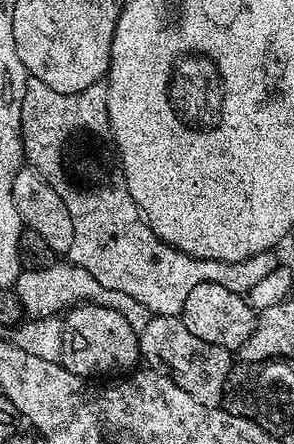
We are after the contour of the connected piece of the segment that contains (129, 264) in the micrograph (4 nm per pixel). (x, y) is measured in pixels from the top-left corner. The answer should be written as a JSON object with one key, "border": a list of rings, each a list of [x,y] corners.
{"border":[[[29,77],[26,83],[26,95],[22,99],[22,131],[20,132],[20,137],[27,140],[28,151],[31,154],[32,161],[36,161],[36,165],[40,165],[40,169],[44,169],[46,183],[50,183],[50,187],[54,187],[54,191],[58,191],[58,196],[61,197],[62,203],[66,203],[66,211],[70,211],[70,215],[74,219],[74,227],[76,228],[75,263],[87,266],[90,275],[94,275],[94,278],[98,279],[98,282],[102,283],[102,286],[108,287],[111,290],[122,291],[123,294],[138,299],[138,303],[142,307],[148,308],[153,315],[157,317],[161,317],[162,315],[179,317],[186,303],[186,295],[190,295],[190,291],[194,291],[194,287],[198,287],[198,283],[206,283],[207,281],[222,283],[222,287],[230,287],[230,291],[241,295],[247,294],[262,279],[271,277],[278,266],[278,261],[272,258],[273,254],[271,252],[259,253],[245,261],[211,261],[210,259],[198,259],[197,257],[186,255],[174,247],[170,247],[165,241],[158,239],[158,235],[154,235],[152,228],[144,223],[144,218],[140,215],[140,209],[134,203],[134,199],[126,187],[124,171],[120,168],[118,154],[112,140],[112,128],[110,127],[110,115],[108,114],[108,86],[104,81],[99,81],[90,87],[86,87],[86,91],[82,91],[81,93],[59,93],[50,87],[46,87],[46,83],[42,83],[42,79]]]}

